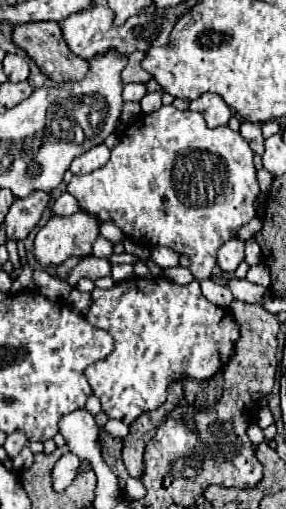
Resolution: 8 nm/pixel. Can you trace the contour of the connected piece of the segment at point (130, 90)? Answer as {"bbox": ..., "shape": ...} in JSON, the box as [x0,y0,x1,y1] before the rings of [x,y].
{"bbox":[123,84,145,100],"shape":[[[125,84],[123,90],[123,100],[141,100],[145,96],[145,84]]]}

